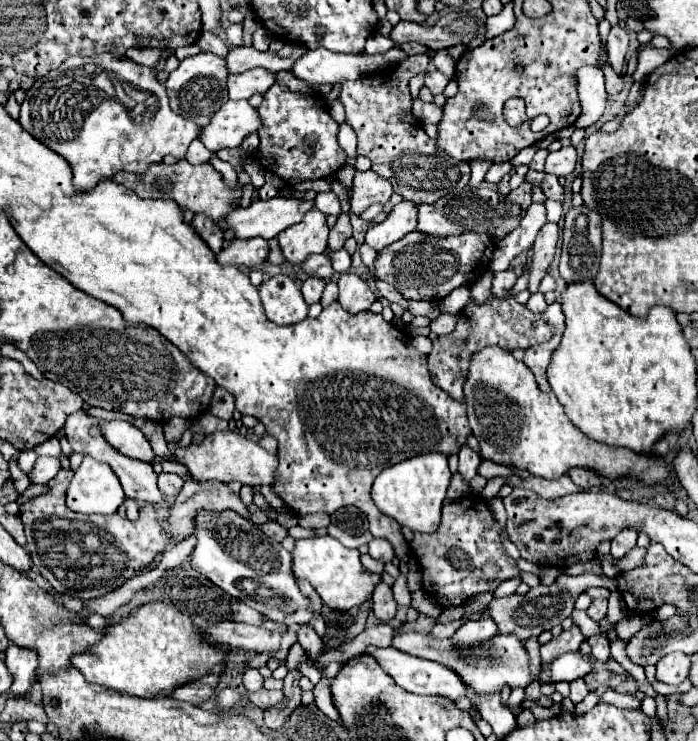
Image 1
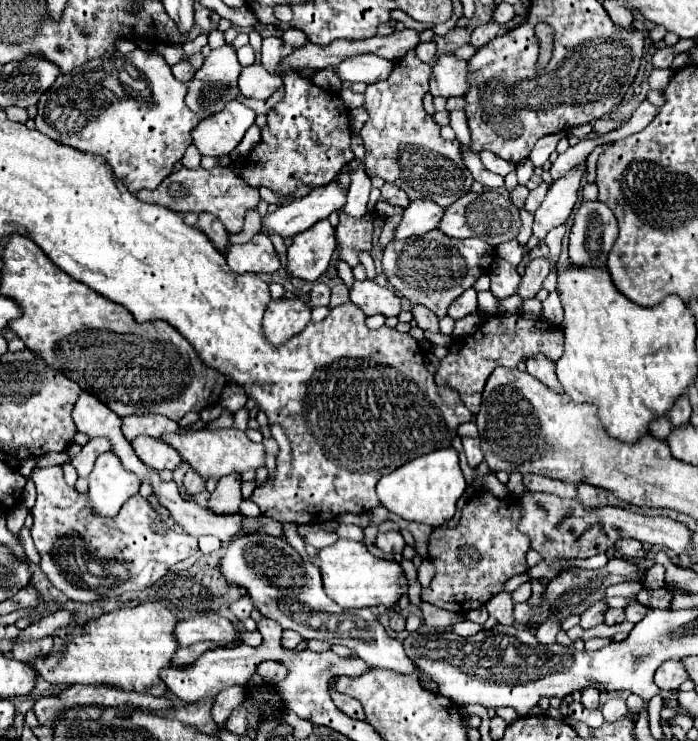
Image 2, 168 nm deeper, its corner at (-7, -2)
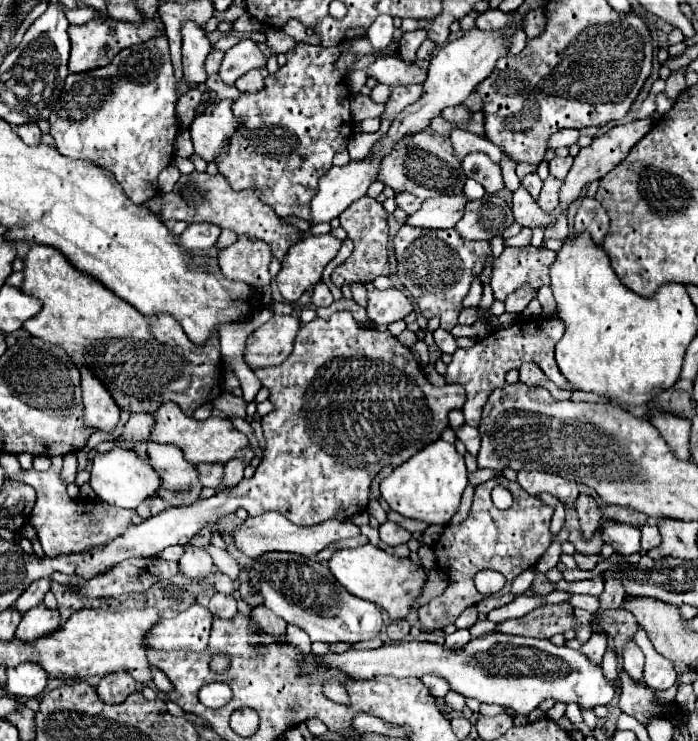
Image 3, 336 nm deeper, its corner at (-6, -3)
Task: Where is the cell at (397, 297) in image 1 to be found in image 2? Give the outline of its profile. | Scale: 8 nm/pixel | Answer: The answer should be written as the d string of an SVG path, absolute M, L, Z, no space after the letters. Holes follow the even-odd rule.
M415 306L415 308L413 308L413 316L415 316L417 326L419 326L421 330L433 332L433 334L439 332L439 320L437 320L437 316L435 316L431 310L427 310L427 308L423 308L423 306Z

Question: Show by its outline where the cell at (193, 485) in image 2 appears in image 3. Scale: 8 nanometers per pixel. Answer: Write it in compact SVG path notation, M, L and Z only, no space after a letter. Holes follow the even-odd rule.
M212 463L212 465L198 465L198 481L202 487L218 487L222 483L222 465Z

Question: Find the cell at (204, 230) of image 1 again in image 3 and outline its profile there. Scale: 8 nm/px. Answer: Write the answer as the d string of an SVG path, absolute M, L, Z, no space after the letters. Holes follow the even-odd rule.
M196 223L196 225L188 225L188 229L180 235L180 243L188 251L210 249L210 247L216 245L218 237L220 237L220 227L218 225Z

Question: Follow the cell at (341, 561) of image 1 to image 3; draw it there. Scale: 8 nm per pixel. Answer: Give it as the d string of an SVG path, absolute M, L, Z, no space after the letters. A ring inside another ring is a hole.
M370 543L358 545L354 549L340 549L334 551L334 555L328 561L328 567L336 581L354 597L372 601L378 607L382 607L390 619L404 619L416 601L416 597L422 593L422 585L426 581L424 569L416 567L410 559L394 557Z

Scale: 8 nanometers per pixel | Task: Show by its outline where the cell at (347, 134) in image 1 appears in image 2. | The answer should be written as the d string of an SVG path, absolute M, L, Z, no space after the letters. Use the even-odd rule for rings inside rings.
M365 108L351 110L351 128L353 128L353 134L357 134L359 128L363 128L365 122L367 122L367 110Z

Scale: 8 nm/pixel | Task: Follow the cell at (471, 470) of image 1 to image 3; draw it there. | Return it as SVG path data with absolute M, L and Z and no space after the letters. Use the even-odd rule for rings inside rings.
M462 425L458 431L456 431L456 437L466 445L468 453L470 455L478 455L478 449L480 449L480 433L476 427L470 427L470 425Z

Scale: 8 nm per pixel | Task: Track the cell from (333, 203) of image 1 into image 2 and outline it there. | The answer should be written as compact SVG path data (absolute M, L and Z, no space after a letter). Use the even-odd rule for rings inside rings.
M351 160L351 162L349 162L349 168L351 168L351 186L349 186L347 204L343 206L343 210L345 210L349 216L361 218L363 214L367 214L367 202L369 202L369 192L371 192L371 180L367 178L361 160Z

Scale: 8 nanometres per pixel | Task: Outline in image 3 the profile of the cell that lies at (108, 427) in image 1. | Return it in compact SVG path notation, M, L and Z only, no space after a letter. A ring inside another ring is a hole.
M148 441L148 459L164 481L160 497L164 497L172 507L182 501L194 501L200 495L202 485L198 483L196 467L184 459L178 447Z

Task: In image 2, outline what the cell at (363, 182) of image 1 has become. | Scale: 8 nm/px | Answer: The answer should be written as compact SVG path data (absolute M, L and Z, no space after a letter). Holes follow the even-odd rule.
M385 184L383 188L381 188L381 196L383 198L387 198L393 206L399 206L399 208L407 208L409 206L409 196L399 188L399 186L395 186L395 184Z

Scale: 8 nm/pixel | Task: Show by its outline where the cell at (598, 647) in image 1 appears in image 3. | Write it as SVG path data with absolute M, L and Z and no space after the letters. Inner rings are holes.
M610 645L606 649L604 659L602 659L602 669L604 669L604 675L608 679L616 679L618 675L618 669L620 669L620 653L615 652L615 648Z

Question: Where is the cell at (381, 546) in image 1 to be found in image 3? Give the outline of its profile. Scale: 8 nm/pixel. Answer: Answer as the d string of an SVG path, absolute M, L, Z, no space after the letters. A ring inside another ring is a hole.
M386 521L384 525L380 525L380 539L386 543L386 545L402 545L402 543L408 543L408 539L410 539L412 535L406 531L406 529L402 529L400 525L396 525L396 523L390 523L390 521Z

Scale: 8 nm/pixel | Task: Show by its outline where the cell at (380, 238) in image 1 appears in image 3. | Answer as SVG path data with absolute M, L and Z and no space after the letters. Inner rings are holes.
M440 195L438 199L428 199L414 215L408 215L406 225L422 229L450 229L462 217L466 201L468 199L464 195Z

